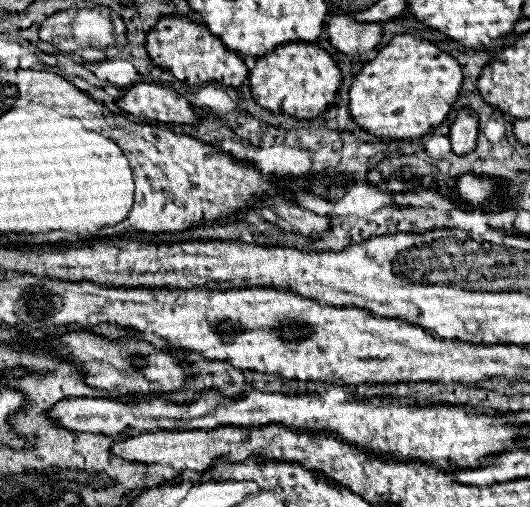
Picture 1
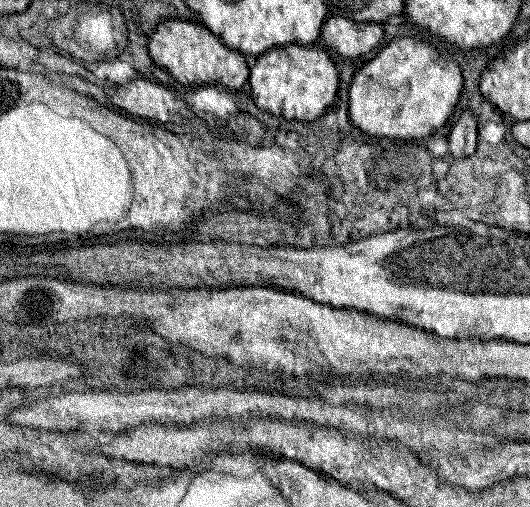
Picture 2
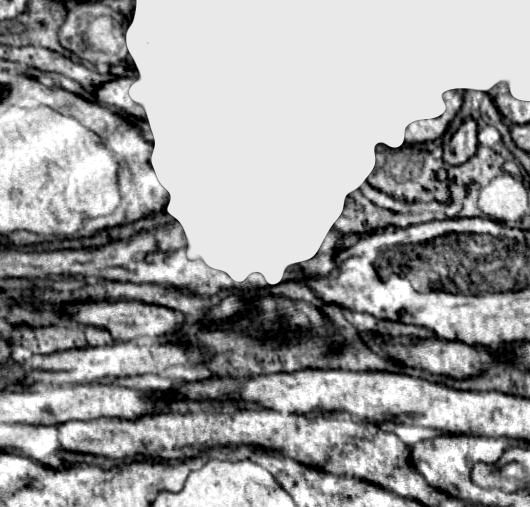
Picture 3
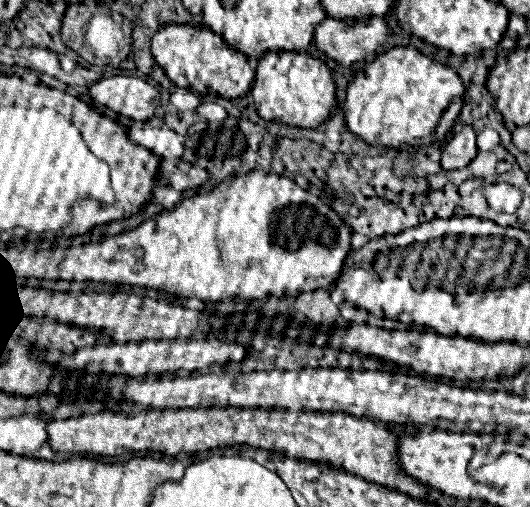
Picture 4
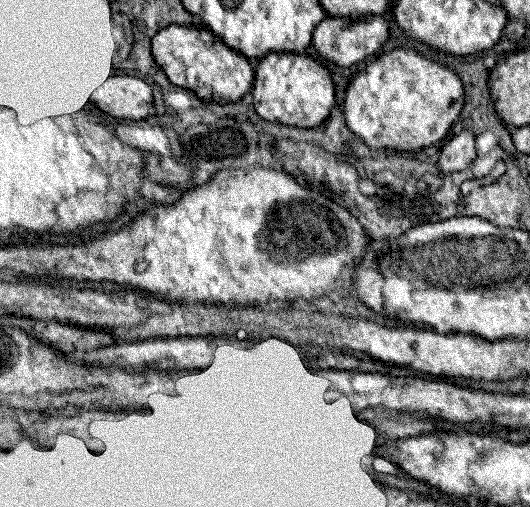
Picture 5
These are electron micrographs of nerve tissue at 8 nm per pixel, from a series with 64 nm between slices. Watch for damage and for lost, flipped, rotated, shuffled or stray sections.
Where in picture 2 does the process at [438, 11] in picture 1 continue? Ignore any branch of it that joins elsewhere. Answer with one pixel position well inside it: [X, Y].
[461, 0]

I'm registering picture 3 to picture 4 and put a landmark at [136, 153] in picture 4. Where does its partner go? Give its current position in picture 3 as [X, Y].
[136, 153]

